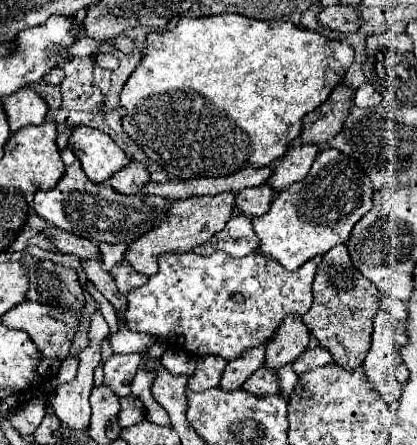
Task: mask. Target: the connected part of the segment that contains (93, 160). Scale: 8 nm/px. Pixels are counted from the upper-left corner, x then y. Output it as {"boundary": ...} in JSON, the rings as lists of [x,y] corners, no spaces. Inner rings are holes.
{"boundary":[[[75,126],[69,146],[79,158],[83,172],[95,184],[101,184],[119,172],[131,158],[101,130],[89,126]]]}

